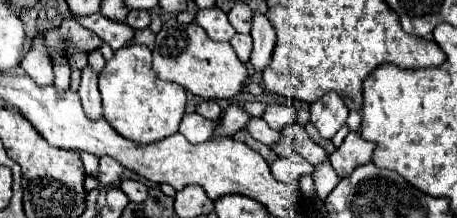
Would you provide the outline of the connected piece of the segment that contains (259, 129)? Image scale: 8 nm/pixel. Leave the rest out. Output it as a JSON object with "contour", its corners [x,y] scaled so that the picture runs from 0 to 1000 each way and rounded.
{"contour":[[[549,541],[549,560],[540,569],[540,596],[549,606],[549,624],[554,624],[558,642],[567,642],[567,651],[575,651],[575,661],[584,661],[584,670],[606,661],[606,651],[615,651],[615,633],[619,633],[619,615],[615,615],[611,596],[589,587],[575,541]]]}

